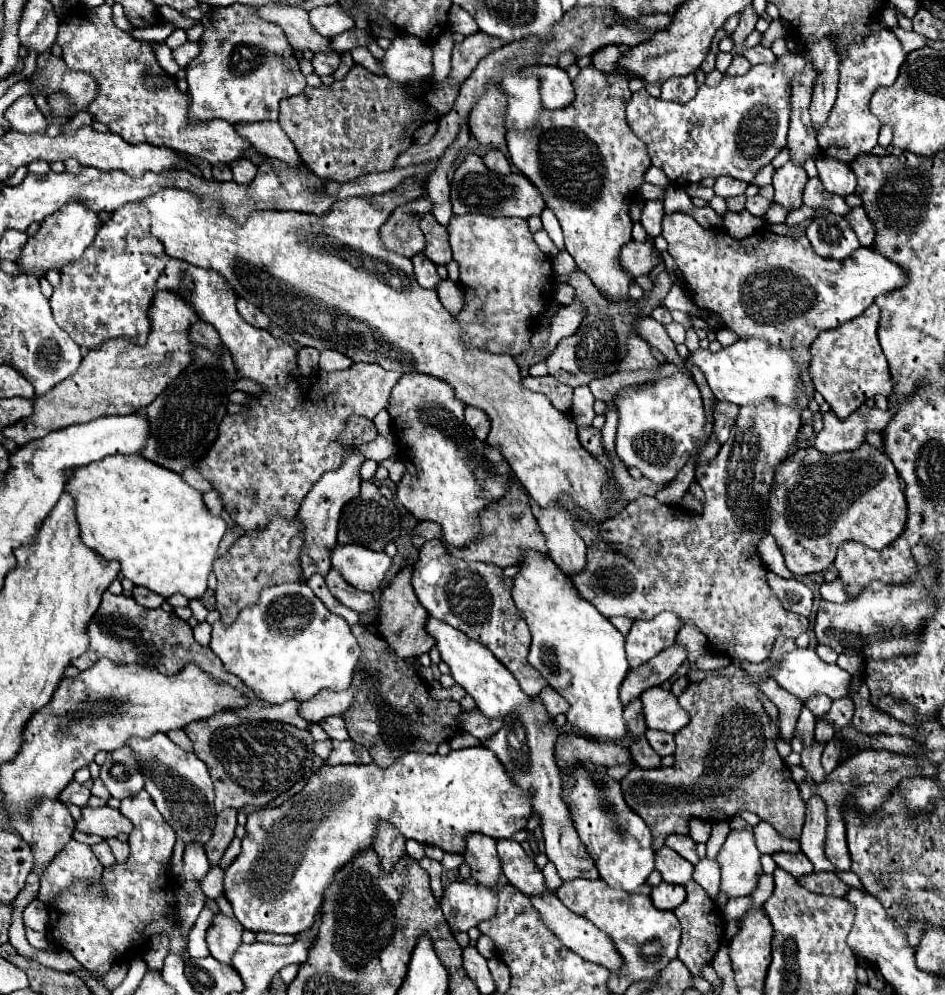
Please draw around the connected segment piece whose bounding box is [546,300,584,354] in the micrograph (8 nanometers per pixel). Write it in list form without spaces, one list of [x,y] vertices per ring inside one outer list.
[[[574,300],[568,306],[560,306],[556,316],[550,320],[550,330],[548,330],[548,340],[546,340],[548,354],[554,352],[554,348],[558,346],[558,342],[562,338],[572,336],[578,330],[582,316],[584,316],[584,308],[582,308],[582,304],[578,304],[578,300]]]

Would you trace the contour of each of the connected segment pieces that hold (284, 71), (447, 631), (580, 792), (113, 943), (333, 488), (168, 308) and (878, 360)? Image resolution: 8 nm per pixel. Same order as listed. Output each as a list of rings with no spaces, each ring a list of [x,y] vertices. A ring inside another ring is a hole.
[[[232,4],[216,8],[200,42],[204,42],[200,56],[186,66],[190,94],[188,118],[192,122],[214,118],[230,124],[277,121],[278,102],[306,88],[306,78],[282,28],[254,16],[254,8],[250,6]]]
[[[428,618],[426,630],[428,630],[430,636],[436,638],[436,646],[440,648],[442,660],[450,666],[452,678],[476,700],[476,706],[484,716],[504,718],[508,714],[518,712],[520,708],[530,708],[532,706],[532,698],[522,692],[520,684],[508,672],[508,668],[504,664],[500,664],[496,660],[496,656],[492,656],[480,642],[468,638],[464,632],[452,628],[450,624],[438,622],[436,618]]]
[[[590,760],[570,766],[560,764],[560,774],[564,782],[572,778],[572,788],[570,794],[566,794],[564,802],[570,808],[578,836],[582,838],[590,856],[596,862],[600,878],[608,886],[632,894],[638,886],[642,886],[648,880],[648,876],[654,870],[656,852],[652,848],[650,828],[624,802],[620,782],[608,776],[606,766],[594,762],[590,764]]]
[[[146,790],[122,800],[120,812],[134,826],[128,838],[128,860],[104,868],[96,882],[76,880],[70,888],[60,890],[48,902],[48,932],[52,940],[60,948],[66,948],[86,970],[98,974],[106,974],[114,960],[122,958],[130,948],[138,946],[138,940],[148,942],[154,934],[166,934],[170,938],[170,954],[176,956],[182,956],[188,944],[180,922],[174,918],[178,882],[172,872],[164,870],[164,866],[170,862],[176,842],[174,830],[154,808],[154,802]],[[94,886],[100,886],[102,890],[94,892]]]
[[[350,446],[344,462],[340,468],[324,472],[320,480],[312,486],[312,490],[306,494],[298,518],[304,522],[304,536],[306,536],[306,548],[302,550],[302,574],[304,580],[308,580],[312,574],[328,574],[332,568],[330,554],[336,548],[336,532],[338,532],[338,520],[340,512],[346,502],[350,502],[360,492],[360,466],[364,462],[364,456],[356,446]]]
[[[158,292],[150,306],[152,326],[144,346],[128,344],[128,340],[110,340],[102,348],[90,350],[82,358],[78,372],[50,388],[44,396],[36,396],[34,412],[24,420],[6,426],[2,430],[4,436],[14,440],[18,446],[24,446],[36,438],[44,438],[48,432],[72,424],[86,424],[102,416],[134,414],[138,408],[148,406],[170,384],[170,380],[190,364],[188,328],[194,320],[198,320],[198,314],[190,304],[170,296],[170,292]],[[166,354],[170,354],[170,358]]]
[[[872,304],[862,316],[858,316],[858,320],[850,320],[846,324],[840,324],[838,328],[820,332],[818,340],[810,348],[810,374],[814,380],[814,388],[824,396],[838,418],[846,418],[850,412],[854,412],[876,394],[890,396],[894,392],[890,366],[878,342],[878,322],[880,308]]]

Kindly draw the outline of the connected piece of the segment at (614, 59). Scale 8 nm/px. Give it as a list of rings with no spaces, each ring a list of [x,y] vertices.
[[[610,46],[610,48],[602,48],[602,52],[594,52],[592,54],[592,64],[596,68],[602,68],[602,72],[608,74],[616,74],[620,70],[620,56],[624,54],[622,46]]]

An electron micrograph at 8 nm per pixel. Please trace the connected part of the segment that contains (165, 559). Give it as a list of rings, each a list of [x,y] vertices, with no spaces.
[[[108,456],[88,466],[76,468],[74,476],[66,482],[66,490],[74,496],[76,518],[80,524],[82,542],[108,560],[118,560],[124,578],[136,586],[146,586],[164,598],[182,594],[186,598],[202,598],[206,580],[212,572],[212,562],[218,558],[218,544],[226,532],[222,516],[214,516],[204,504],[204,494],[188,486],[180,474],[164,470],[154,462],[134,456]]]

